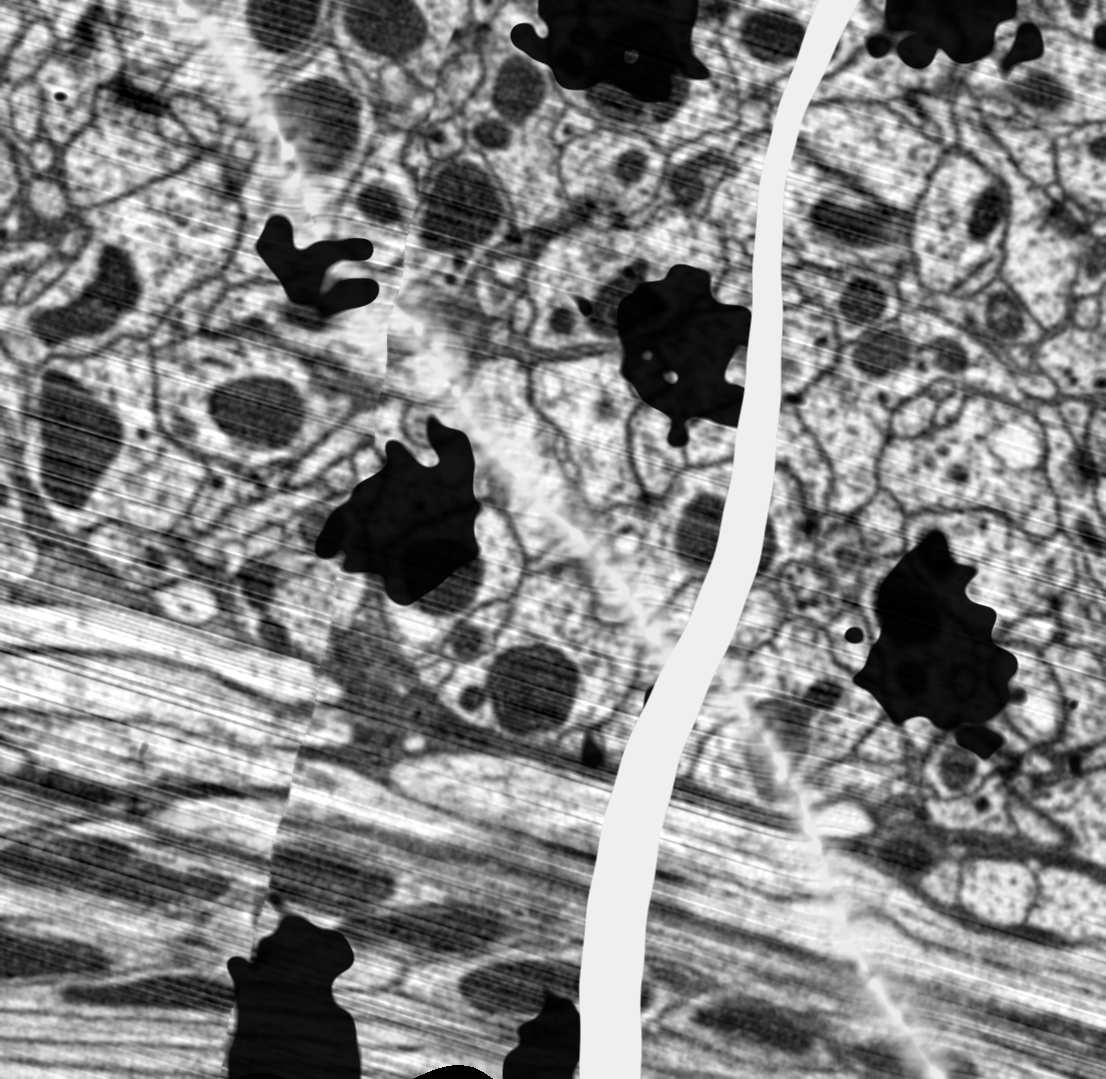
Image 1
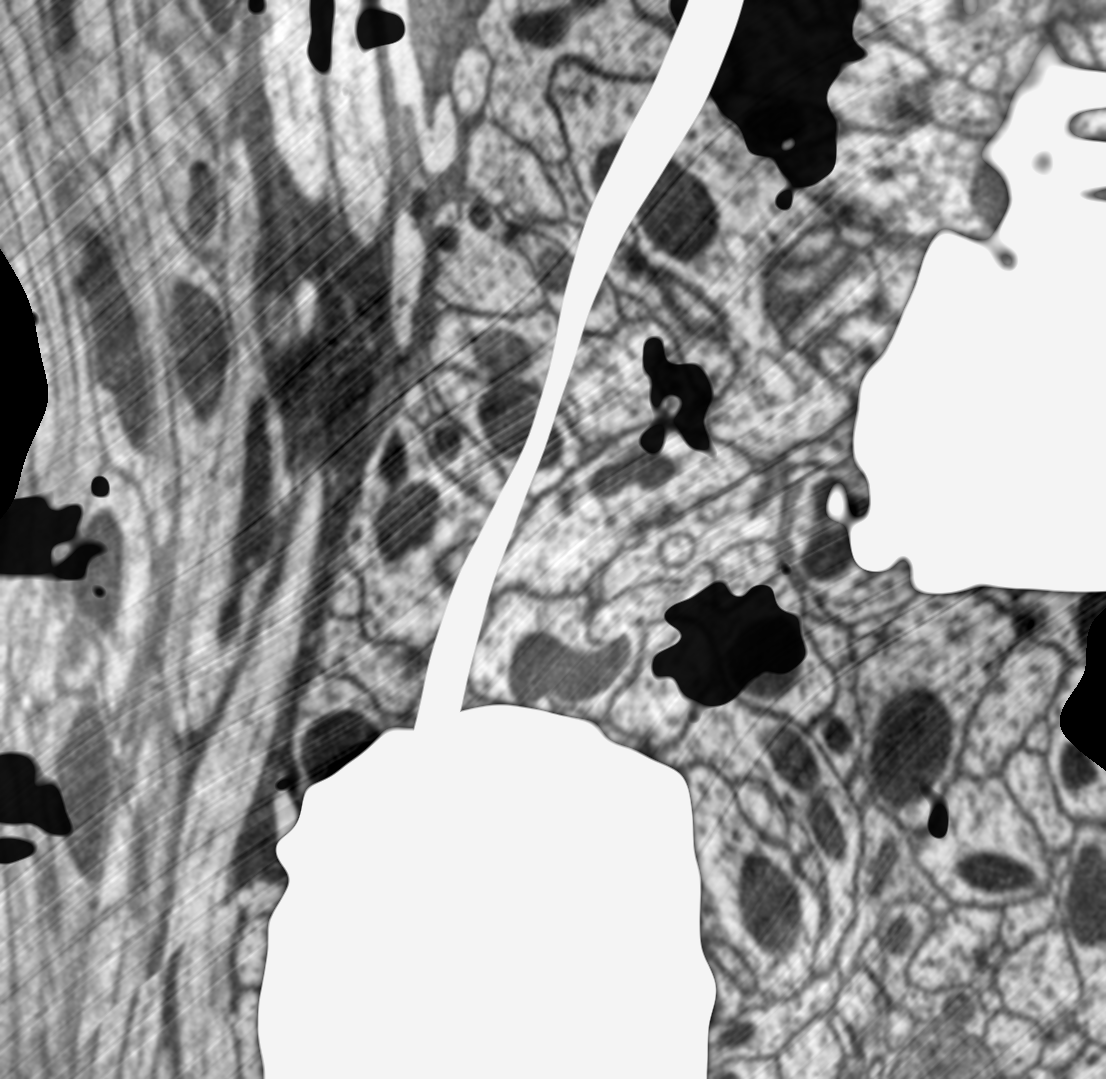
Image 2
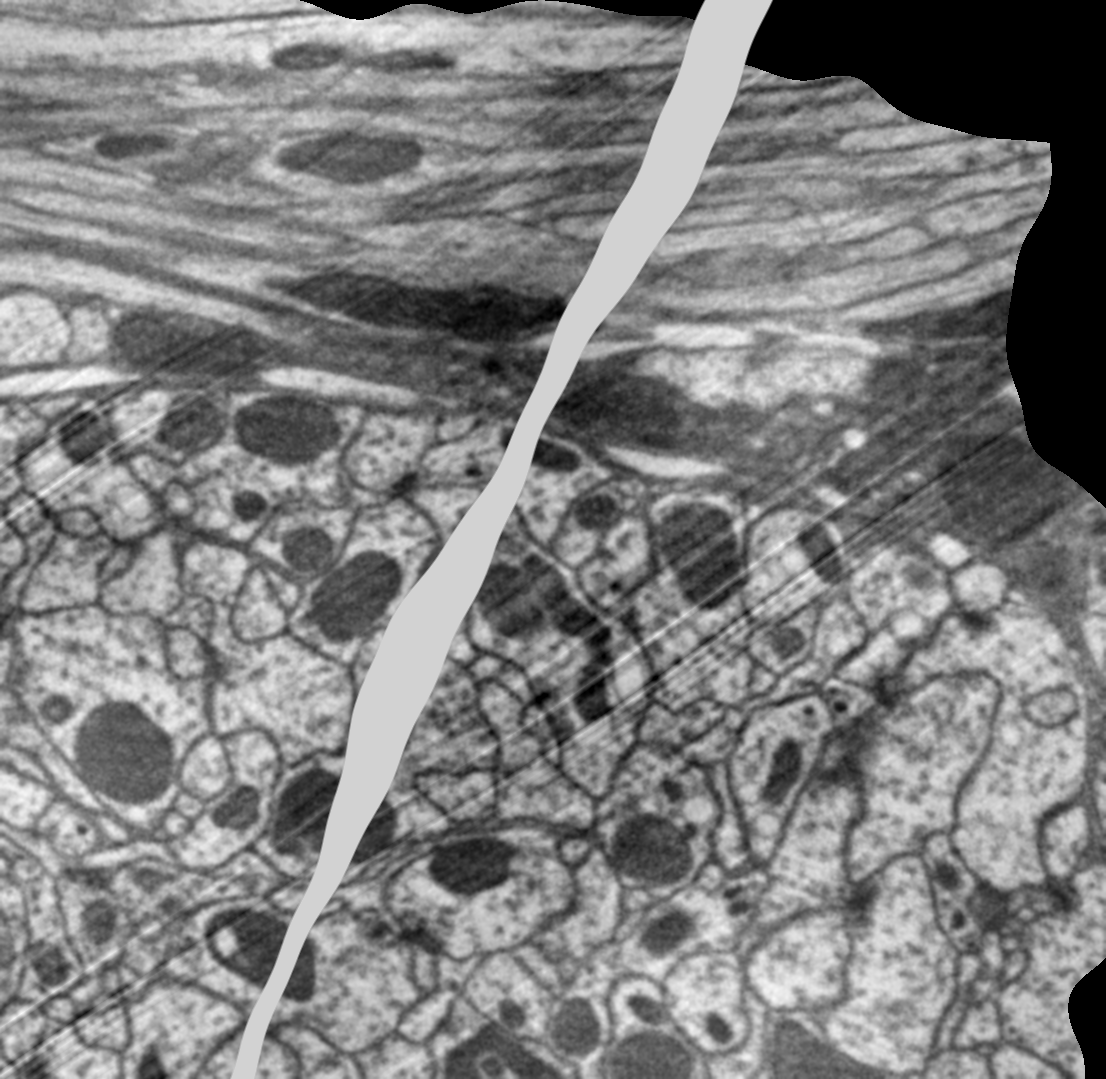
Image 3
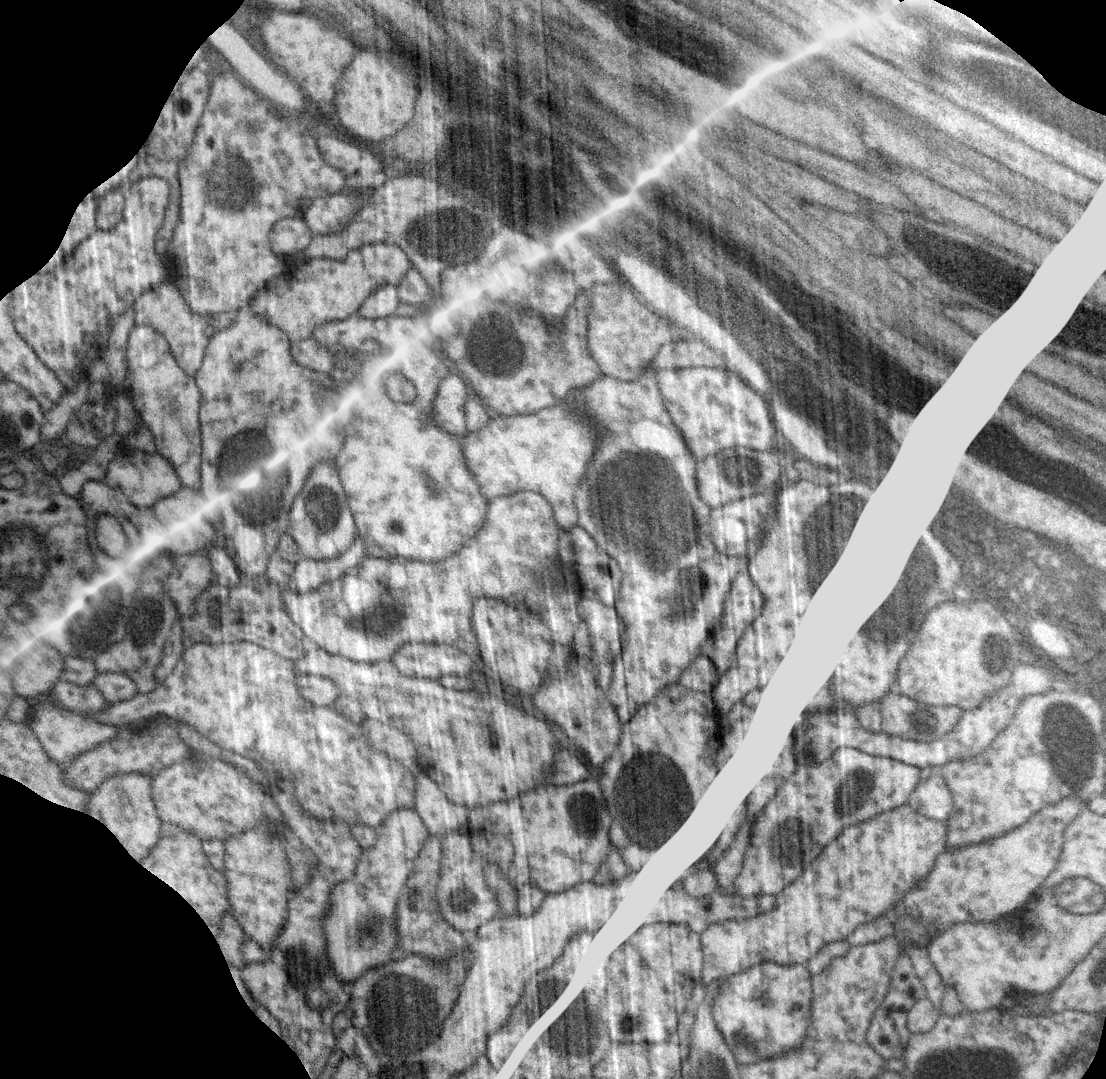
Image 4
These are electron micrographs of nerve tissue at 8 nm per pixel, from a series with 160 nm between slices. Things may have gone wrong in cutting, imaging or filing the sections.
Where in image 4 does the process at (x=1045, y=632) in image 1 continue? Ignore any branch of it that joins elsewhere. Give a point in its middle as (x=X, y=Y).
(x=304, y=294)

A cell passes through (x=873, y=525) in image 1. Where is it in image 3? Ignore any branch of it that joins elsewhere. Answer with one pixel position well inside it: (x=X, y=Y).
(x=185, y=655)

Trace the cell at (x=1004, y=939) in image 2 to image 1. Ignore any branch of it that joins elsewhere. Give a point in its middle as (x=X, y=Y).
(x=1033, y=152)

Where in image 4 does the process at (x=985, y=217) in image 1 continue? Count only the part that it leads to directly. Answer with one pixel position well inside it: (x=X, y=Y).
(x=147, y=745)

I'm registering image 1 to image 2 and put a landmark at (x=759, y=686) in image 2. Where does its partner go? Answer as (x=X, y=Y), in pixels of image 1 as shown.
(x=814, y=373)

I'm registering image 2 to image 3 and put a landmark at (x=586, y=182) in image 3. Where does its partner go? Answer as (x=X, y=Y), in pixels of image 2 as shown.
(x=139, y=438)

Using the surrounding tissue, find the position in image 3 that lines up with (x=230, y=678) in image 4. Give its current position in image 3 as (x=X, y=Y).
(x=208, y=946)

